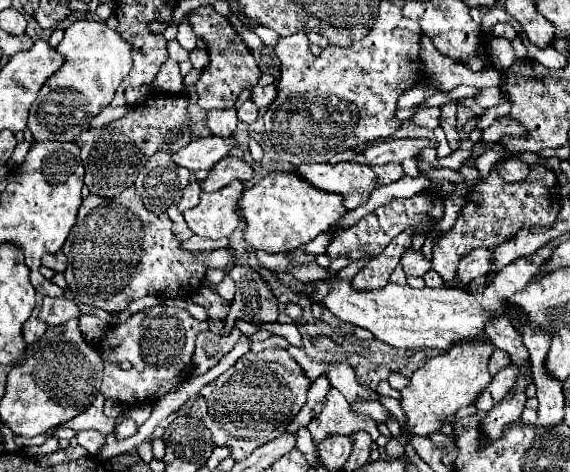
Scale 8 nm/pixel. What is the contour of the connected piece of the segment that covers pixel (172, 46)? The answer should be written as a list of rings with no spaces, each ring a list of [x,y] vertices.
[[[171,40],[167,43],[167,50],[170,58],[178,61],[179,63],[189,59],[189,52],[183,49],[177,40]]]

